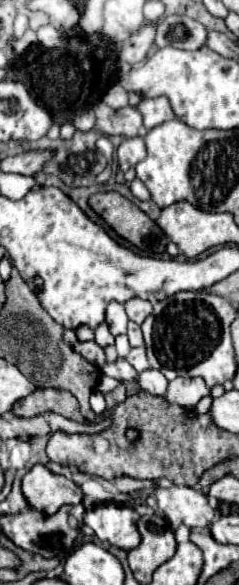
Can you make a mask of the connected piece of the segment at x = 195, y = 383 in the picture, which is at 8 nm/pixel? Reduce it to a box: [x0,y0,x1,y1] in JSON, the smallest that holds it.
[167,378,209,408]

